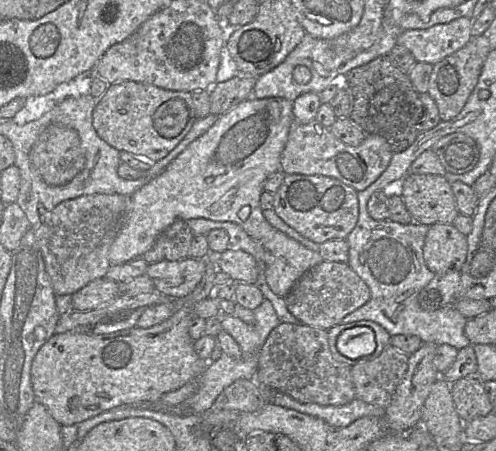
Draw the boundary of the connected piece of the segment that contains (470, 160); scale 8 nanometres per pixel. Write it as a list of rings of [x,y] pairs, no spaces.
[[[455,132],[440,138],[431,148],[446,172],[461,175],[471,171],[478,163],[480,151],[468,135]]]

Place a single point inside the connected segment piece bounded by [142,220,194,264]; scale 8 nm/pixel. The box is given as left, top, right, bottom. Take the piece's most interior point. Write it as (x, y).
(173, 244)

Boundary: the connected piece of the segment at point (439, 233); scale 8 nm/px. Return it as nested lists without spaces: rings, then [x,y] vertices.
[[[434,224],[429,227],[423,256],[427,268],[435,275],[460,271],[467,252],[467,236],[453,224]]]

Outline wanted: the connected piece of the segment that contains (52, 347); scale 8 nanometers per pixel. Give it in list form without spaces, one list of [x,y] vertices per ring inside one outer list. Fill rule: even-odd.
[[[209,253],[204,259],[205,274],[188,296],[176,301],[174,313],[166,321],[153,327],[138,327],[110,334],[82,334],[57,331],[36,353],[31,365],[31,384],[35,402],[44,405],[61,426],[79,425],[111,409],[137,405],[141,402],[159,402],[161,397],[173,392],[188,382],[198,379],[208,367],[208,361],[201,359],[194,350],[194,341],[189,335],[189,326],[197,303],[212,297],[215,291],[213,281],[218,271],[215,256]]]

